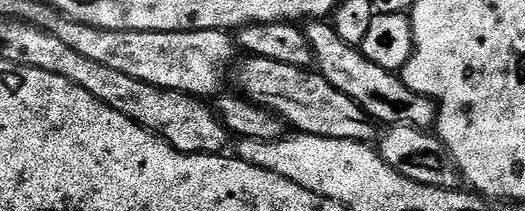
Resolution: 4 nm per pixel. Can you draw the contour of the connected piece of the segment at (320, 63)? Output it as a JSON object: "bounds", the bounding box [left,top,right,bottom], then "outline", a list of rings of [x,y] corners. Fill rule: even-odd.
{"bounds":[305,19,437,130],"outline":[[[311,19],[306,22],[305,32],[309,39],[309,47],[315,56],[314,68],[341,95],[349,95],[353,103],[362,107],[371,120],[384,126],[412,125],[418,129],[430,130],[437,121],[437,106],[429,97],[414,93],[405,87],[399,73],[385,71],[385,67],[377,67],[356,46],[345,43],[341,35],[335,30],[334,24],[327,19]]]}

